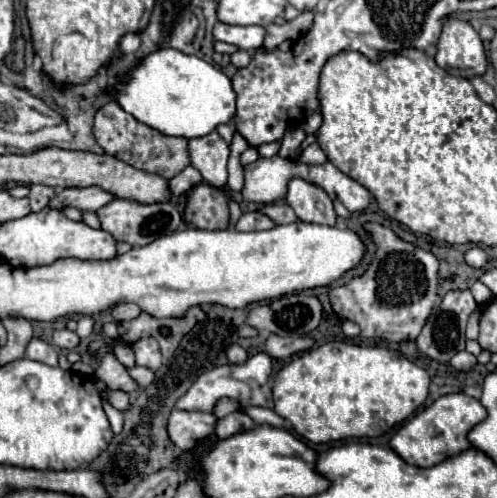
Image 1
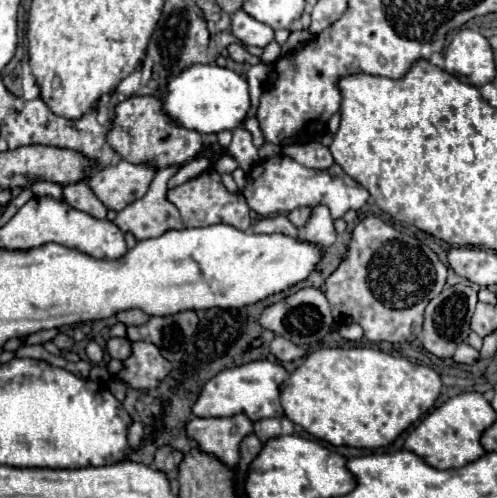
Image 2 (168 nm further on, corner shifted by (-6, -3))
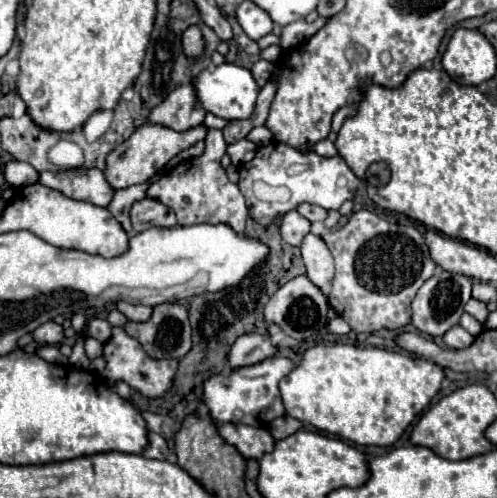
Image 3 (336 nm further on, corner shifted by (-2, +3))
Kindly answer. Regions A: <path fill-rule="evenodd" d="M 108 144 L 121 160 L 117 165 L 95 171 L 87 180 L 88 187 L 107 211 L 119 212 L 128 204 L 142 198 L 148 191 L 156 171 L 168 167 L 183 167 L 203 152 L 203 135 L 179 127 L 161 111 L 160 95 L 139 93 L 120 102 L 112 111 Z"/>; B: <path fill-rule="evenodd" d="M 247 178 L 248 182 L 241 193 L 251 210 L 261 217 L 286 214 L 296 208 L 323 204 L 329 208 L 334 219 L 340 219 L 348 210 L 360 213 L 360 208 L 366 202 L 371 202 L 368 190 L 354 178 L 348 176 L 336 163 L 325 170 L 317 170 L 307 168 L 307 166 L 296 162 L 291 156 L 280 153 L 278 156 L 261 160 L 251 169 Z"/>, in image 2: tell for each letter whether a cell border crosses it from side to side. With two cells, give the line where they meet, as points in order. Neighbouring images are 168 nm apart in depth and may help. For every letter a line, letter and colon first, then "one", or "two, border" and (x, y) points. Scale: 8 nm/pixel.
A: two, border (121, 159), (123, 158), (130, 163), (151, 166), (156, 170)
B: one

